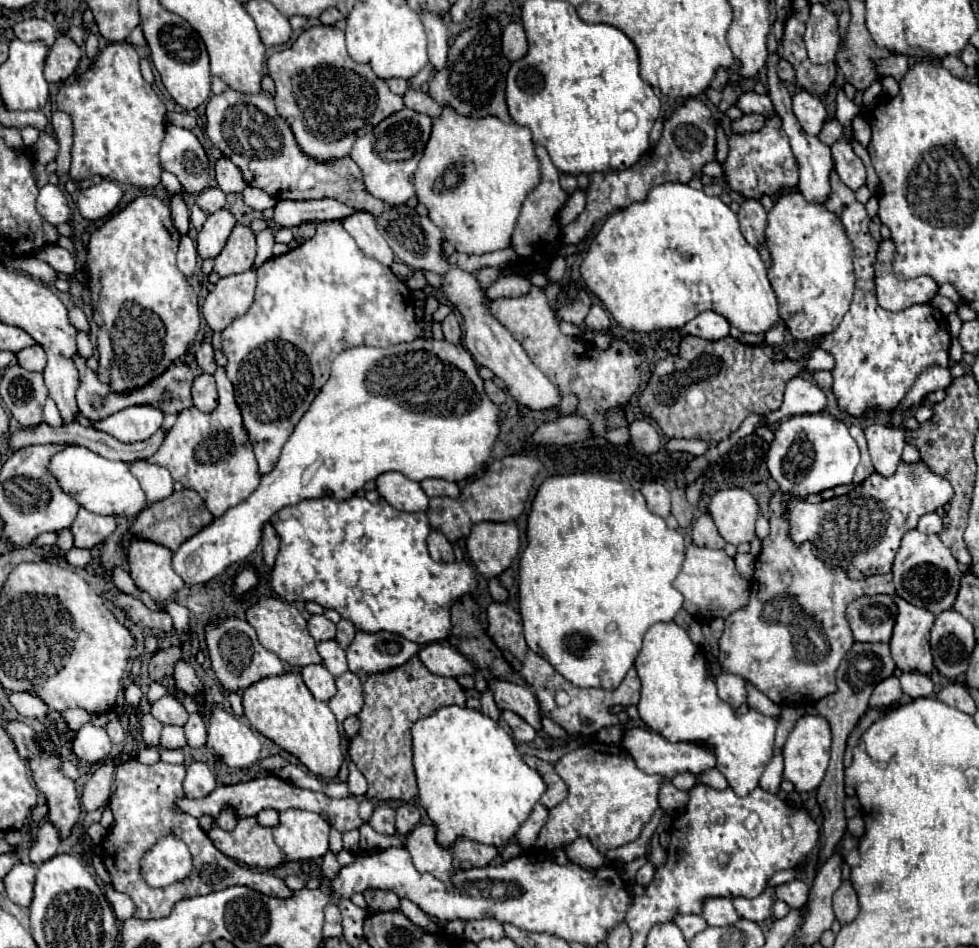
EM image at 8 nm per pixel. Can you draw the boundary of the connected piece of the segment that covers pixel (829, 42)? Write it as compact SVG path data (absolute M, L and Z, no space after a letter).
M812 4L804 42L814 64L834 62L838 52L838 16L826 10L824 4Z

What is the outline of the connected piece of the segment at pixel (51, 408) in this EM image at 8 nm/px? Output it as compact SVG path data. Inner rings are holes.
M48 398L46 404L44 404L44 422L46 422L48 426L62 426L60 410L58 410L58 406L54 404L52 398Z

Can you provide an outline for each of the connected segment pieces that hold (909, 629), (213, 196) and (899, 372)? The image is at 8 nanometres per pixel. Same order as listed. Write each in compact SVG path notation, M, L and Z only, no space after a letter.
M898 594L892 596L898 606L898 616L894 624L894 632L890 638L890 650L896 666L906 670L920 670L930 674L932 670L932 654L930 654L930 628L936 620L932 612L926 608L918 608Z
M206 188L204 192L198 194L196 198L196 204L204 210L204 212L210 212L214 214L216 210L220 210L226 202L226 194L220 190L220 188Z
M836 170L830 172L830 186L832 192L826 200L826 208L830 206L830 210L842 218L846 234L854 244L856 274L856 290L850 310L842 318L840 326L820 340L820 348L830 352L836 362L832 368L832 392L838 408L854 418L862 418L870 408L876 408L878 412L892 412L926 368L950 368L948 320L930 304L916 304L900 312L890 312L878 306L874 292L874 262L878 242L868 232L870 216L866 214L864 204L856 200L854 192L838 178Z

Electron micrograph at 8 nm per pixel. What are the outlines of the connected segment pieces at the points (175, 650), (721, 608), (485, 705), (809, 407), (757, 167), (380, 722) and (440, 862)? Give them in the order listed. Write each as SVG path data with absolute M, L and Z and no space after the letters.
M170 646L166 650L160 650L158 654L152 656L150 666L148 666L148 674L154 682L162 682L176 698L182 696L180 690L174 690L174 678L172 678L172 670L174 670L174 662L178 658L188 660L188 656L178 648L178 646Z
M694 542L686 548L686 558L680 574L674 580L674 588L684 596L684 610L690 612L698 622L710 622L716 616L726 618L748 604L748 582L736 572L734 560L726 556L724 550L702 548Z
M486 690L486 692L480 696L480 704L482 704L482 712L486 712L486 716L490 716L490 718L495 721L499 720L500 710L497 707L490 690Z
M794 376L784 390L784 404L766 415L763 425L773 424L796 414L816 414L826 408L826 394L806 376Z
M772 116L766 120L766 126L758 132L732 134L728 158L722 164L724 178L734 192L740 192L744 198L760 198L762 194L776 194L798 184L798 164L790 150L788 136L782 130L782 120Z
M416 654L406 664L398 666L394 670L370 674L368 680L364 682L364 698L366 700L364 700L362 712L358 714L360 730L350 740L348 752L350 752L350 760L356 764L356 768L368 780L366 796L374 802L412 802L418 796L418 786L416 786L416 776L414 776L414 768L412 768L412 734L410 734L410 728L416 720L434 714L438 708L452 706L452 704L464 706L466 694L454 678L442 678L442 676L428 672Z
M418 824L406 836L406 848L420 872L430 872L438 880L448 880L456 872L452 866L452 850L438 846L432 824Z

